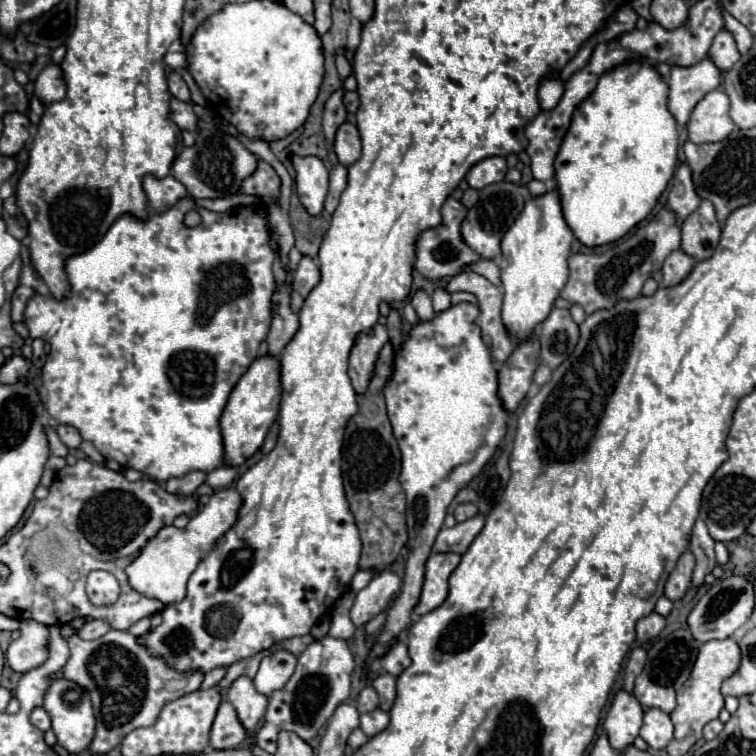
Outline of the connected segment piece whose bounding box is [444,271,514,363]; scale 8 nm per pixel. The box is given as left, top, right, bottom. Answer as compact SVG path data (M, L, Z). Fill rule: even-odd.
M472 271L452 277L444 289L448 293L466 291L466 293L476 295L478 309L480 309L476 325L482 329L482 339L490 349L492 361L504 363L510 357L514 345L512 345L512 337L506 333L502 319L500 319L502 291L498 287L494 287L482 275L472 273Z

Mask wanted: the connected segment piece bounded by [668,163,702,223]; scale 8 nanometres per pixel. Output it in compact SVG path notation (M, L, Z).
M682 163L672 179L672 189L668 193L668 209L672 209L678 217L678 223L682 223L696 207L700 207L700 197L692 183L692 171L686 163Z

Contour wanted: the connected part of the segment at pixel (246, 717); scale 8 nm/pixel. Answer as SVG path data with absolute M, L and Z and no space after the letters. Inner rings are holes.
M240 675L228 689L226 699L236 707L238 717L248 733L254 731L258 719L266 713L268 697L258 693L248 675Z

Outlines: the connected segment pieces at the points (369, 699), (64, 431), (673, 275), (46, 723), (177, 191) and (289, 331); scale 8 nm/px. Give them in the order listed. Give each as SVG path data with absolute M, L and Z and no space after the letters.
M366 685L358 697L358 711L368 713L374 709L378 709L378 693L372 685Z
M58 425L58 427L56 427L56 431L58 431L58 437L62 439L62 443L64 443L66 447L70 447L70 449L80 447L82 439L80 439L80 433L78 433L74 427L64 427L64 425Z
M682 249L678 251L672 251L672 255L666 257L664 261L664 267L662 267L662 273L664 273L664 285L670 287L670 285L676 285L680 283L688 271L692 271L696 259L690 257L688 253L684 253Z
M36 707L36 709L32 711L32 715L30 715L30 721L32 721L32 725L36 725L40 731L48 731L48 729L50 729L50 717L48 717L48 713L44 711L44 707Z
M146 175L144 177L144 191L150 201L150 207L156 213L172 207L172 203L186 197L186 187L180 181L176 181L172 175L168 175L164 179L156 179L154 175Z
M288 285L280 287L274 293L274 303L278 303L278 311L272 317L272 327L266 339L270 357L278 357L298 331L298 315L294 315L290 309L290 287Z

